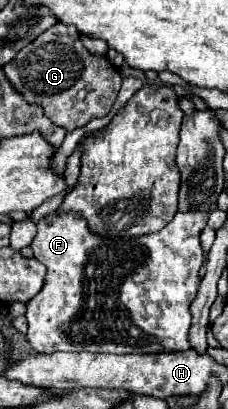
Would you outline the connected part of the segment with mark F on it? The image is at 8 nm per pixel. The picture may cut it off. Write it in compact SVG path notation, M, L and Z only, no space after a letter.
M55 211L45 215L37 223L37 235L31 243L31 249L35 253L35 259L41 261L47 267L47 279L43 285L43 291L37 293L29 303L27 303L27 321L29 321L29 331L27 339L31 347L39 353L55 353L55 351L93 351L93 353L159 353L159 351L187 351L191 349L189 345L189 327L191 327L191 311L189 305L193 303L199 287L199 269L203 265L203 255L201 255L201 243L199 243L199 233L207 225L207 213L177 213L175 219L163 227L157 233L143 235L143 237L129 237L129 239L105 239L87 229L87 223L77 211Z

